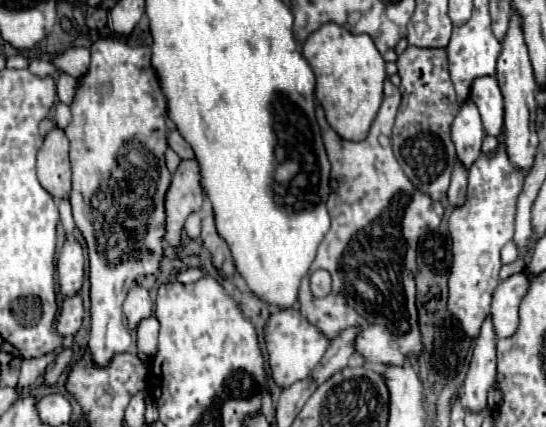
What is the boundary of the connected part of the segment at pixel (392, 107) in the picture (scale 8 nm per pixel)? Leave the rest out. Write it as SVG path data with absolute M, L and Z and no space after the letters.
M386 80L384 82L384 98L382 106L370 126L368 136L362 142L348 142L342 140L326 122L322 108L316 108L316 118L322 128L324 148L328 152L332 164L332 178L338 180L338 190L330 194L328 212L330 212L330 230L318 248L318 256L310 266L310 274L318 268L324 268L332 274L332 292L324 300L314 300L308 280L302 280L300 286L300 314L320 328L328 340L334 340L344 328L352 324L360 324L360 336L356 336L356 354L364 358L364 362L386 364L386 366L400 366L404 360L418 360L424 344L418 328L418 310L416 310L416 286L414 286L414 272L416 272L416 248L418 238L424 230L434 228L440 224L444 208L440 202L434 202L424 192L416 190L416 186L404 176L398 160L392 152L392 126L394 116L400 106L400 90Z

